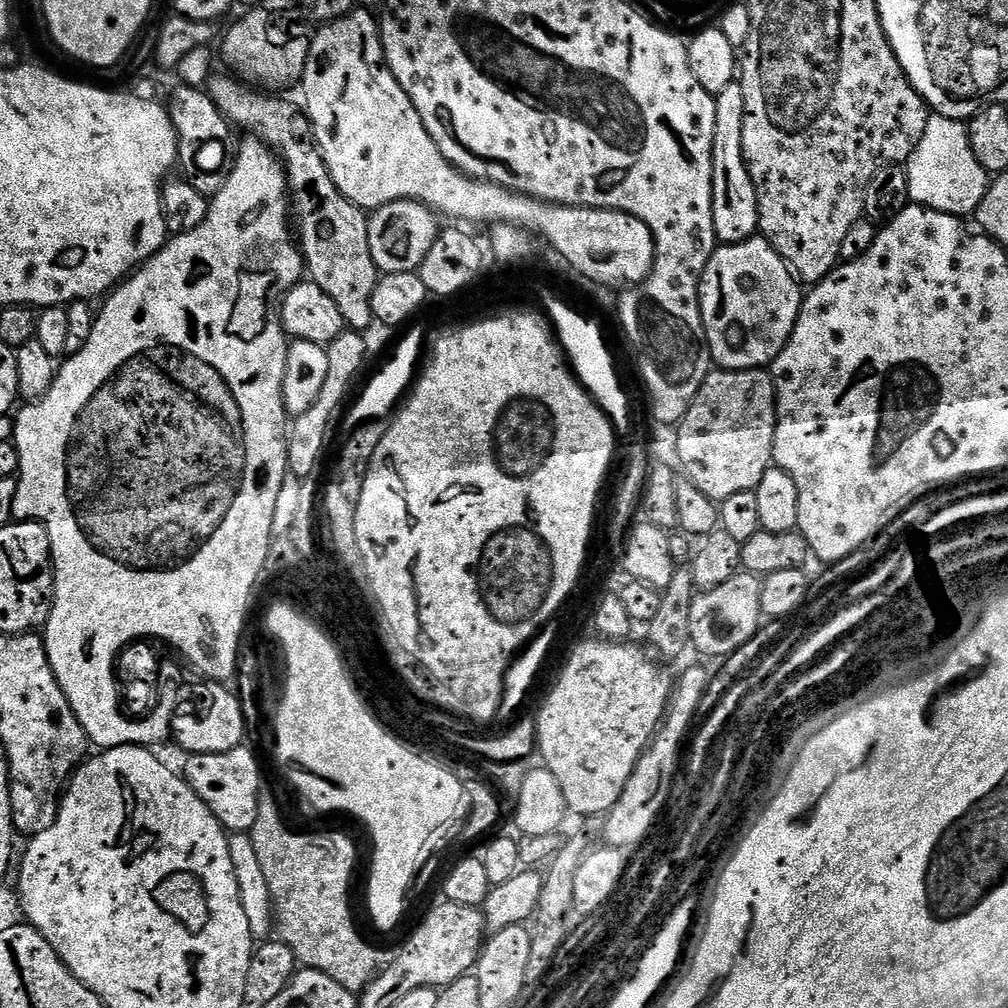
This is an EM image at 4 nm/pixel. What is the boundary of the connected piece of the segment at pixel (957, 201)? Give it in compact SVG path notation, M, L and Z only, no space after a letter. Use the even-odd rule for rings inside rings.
M929 115L926 122L926 134L922 134L922 142L914 150L914 154L906 161L908 181L910 182L910 201L923 208L933 208L951 216L968 218L979 208L982 198L988 193L990 173L982 166L982 162L974 156L968 124L963 120L951 120L945 116Z

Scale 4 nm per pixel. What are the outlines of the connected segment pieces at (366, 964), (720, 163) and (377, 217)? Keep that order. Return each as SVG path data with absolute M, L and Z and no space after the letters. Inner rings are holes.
M268 786L261 787L258 818L250 835L254 851L258 853L258 862L262 866L262 875L266 877L266 886L270 886L274 928L279 939L288 944L290 950L294 950L297 961L304 968L313 968L334 978L334 982L338 982L338 986L342 986L347 992L363 992L364 987L392 963L394 956L391 951L379 952L374 945L367 944L352 921L352 908L348 905L348 883L356 868L356 848L352 845L351 838L340 832L320 832L317 836L307 836L304 832L288 828L276 805L276 796Z
M737 82L715 93L716 121L714 122L714 154L712 155L712 197L714 198L714 230L721 245L751 240L760 227L758 198L746 158L742 150L742 118L744 99L742 86Z
M395 200L375 209L368 221L368 233L370 254L381 273L417 271L426 254L430 254L430 246L434 246L436 241L436 220L437 213L418 200Z

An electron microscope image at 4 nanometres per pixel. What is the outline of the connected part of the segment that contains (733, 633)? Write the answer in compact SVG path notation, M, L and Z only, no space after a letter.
M743 570L722 582L722 586L697 591L694 606L690 608L691 647L704 656L726 658L734 654L734 650L746 646L762 626L761 595L761 577Z

